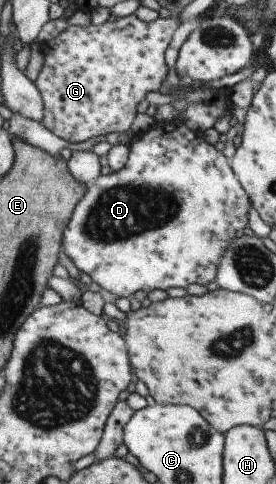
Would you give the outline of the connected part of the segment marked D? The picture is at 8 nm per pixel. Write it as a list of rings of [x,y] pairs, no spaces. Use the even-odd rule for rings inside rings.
[[[179,119],[172,122],[158,122],[146,133],[135,135],[128,147],[129,157],[126,166],[110,175],[99,176],[88,187],[89,191],[86,193],[84,201],[78,205],[73,222],[66,229],[66,239],[64,239],[66,253],[80,267],[80,272],[88,274],[92,278],[92,282],[98,283],[102,289],[113,293],[116,297],[128,298],[130,295],[135,295],[136,291],[168,290],[170,287],[188,288],[188,285],[194,284],[206,286],[207,283],[215,282],[218,263],[220,263],[222,255],[226,253],[230,241],[234,241],[236,237],[243,235],[245,230],[249,230],[248,212],[250,207],[253,207],[242,183],[229,165],[228,159],[224,153],[215,149],[214,145],[206,142],[204,132],[192,131]]]

